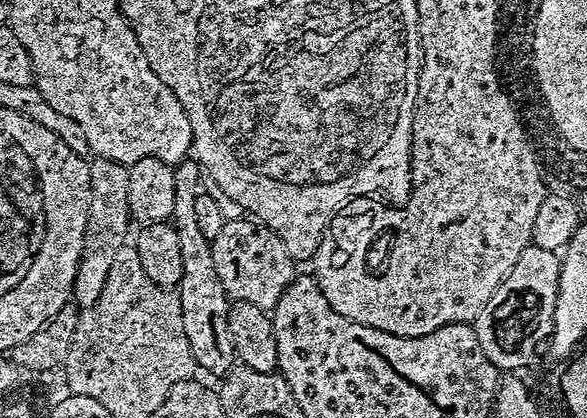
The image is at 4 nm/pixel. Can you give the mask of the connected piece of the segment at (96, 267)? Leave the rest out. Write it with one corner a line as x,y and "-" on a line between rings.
94,157
90,167
90,202
88,203
88,223
84,227
84,243
80,251
78,274
74,280
73,300
82,309
92,307
96,299
100,299
100,291
104,291
104,282
108,279
108,271
120,247
128,243
126,237
130,233
132,218
128,207
128,175
129,168
112,159

